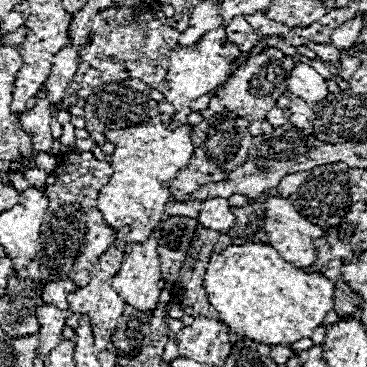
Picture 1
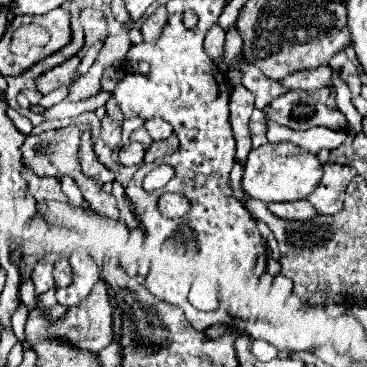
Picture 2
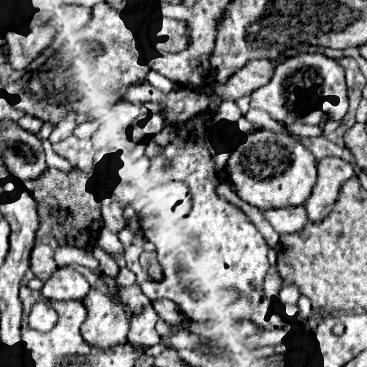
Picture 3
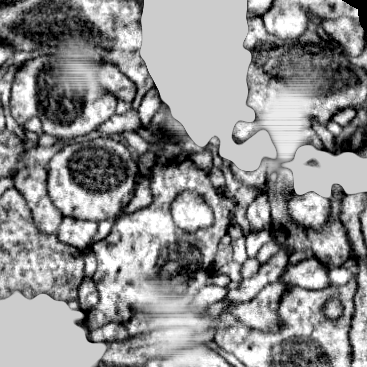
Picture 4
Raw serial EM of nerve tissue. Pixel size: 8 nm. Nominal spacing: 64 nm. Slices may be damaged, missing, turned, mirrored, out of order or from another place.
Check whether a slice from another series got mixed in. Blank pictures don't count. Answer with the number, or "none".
1

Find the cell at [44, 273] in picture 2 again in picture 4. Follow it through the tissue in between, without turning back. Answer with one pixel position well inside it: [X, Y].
[307, 359]

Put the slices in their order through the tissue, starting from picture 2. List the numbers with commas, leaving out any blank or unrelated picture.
2, 3, 4

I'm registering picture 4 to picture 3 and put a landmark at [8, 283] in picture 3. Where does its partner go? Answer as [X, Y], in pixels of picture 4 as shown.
[364, 275]

